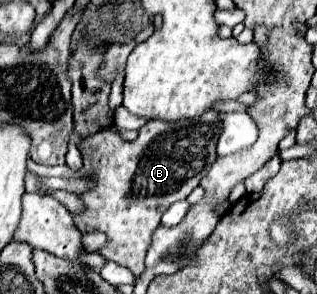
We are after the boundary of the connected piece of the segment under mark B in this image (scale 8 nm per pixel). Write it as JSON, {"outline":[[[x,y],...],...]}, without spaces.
{"outline":[[[209,110],[205,114],[199,114],[197,118],[183,118],[181,122],[161,122],[151,120],[147,122],[137,140],[125,142],[119,138],[119,134],[113,134],[111,130],[103,130],[99,134],[93,134],[85,140],[83,146],[83,168],[73,172],[69,166],[39,166],[31,158],[27,161],[27,169],[35,174],[43,176],[59,176],[65,180],[77,180],[77,178],[89,178],[93,182],[91,190],[87,190],[83,196],[83,210],[79,214],[73,214],[73,222],[81,232],[99,230],[107,236],[105,246],[99,250],[99,254],[107,260],[115,260],[121,266],[127,266],[135,276],[139,276],[145,268],[145,254],[151,244],[151,234],[159,226],[163,212],[177,200],[185,200],[193,188],[199,186],[199,180],[205,176],[205,166],[211,166],[211,162],[217,158],[215,146],[221,134],[219,124],[219,112]]]}

